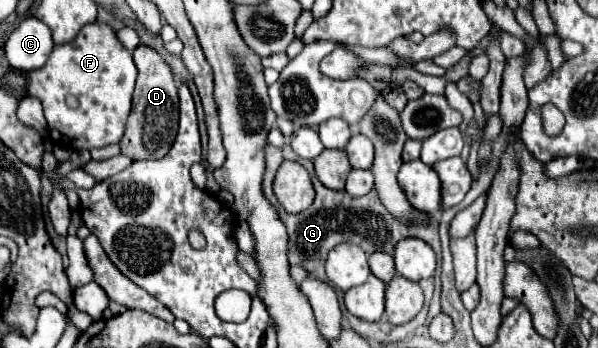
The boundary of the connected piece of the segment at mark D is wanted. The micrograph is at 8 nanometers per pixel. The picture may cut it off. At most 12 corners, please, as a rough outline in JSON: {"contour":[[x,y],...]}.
{"contour":[[137,46],[133,108],[119,142],[131,160],[163,158],[177,136],[177,84]]}

